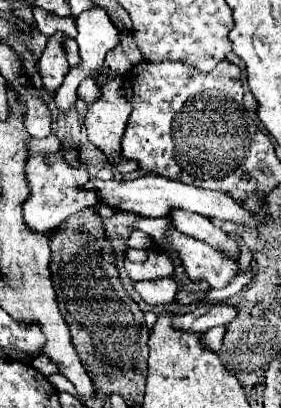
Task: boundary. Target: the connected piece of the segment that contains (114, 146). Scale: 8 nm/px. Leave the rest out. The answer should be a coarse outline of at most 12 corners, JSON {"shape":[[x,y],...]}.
{"shape":[[117,81],[87,105],[89,141],[121,175],[139,169],[121,155],[131,105]]}

